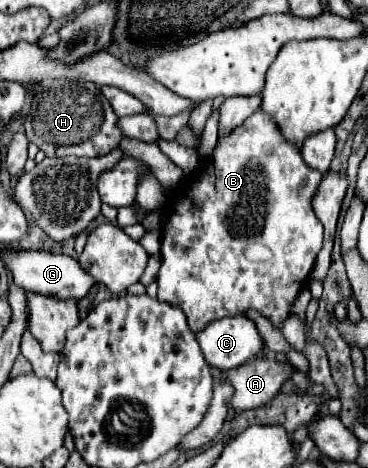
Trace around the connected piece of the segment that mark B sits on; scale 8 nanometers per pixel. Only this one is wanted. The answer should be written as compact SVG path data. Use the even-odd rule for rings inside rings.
M261 109L255 111L255 115L251 115L239 127L235 127L235 131L231 131L231 135L219 137L213 153L201 163L201 167L197 169L193 179L187 177L179 185L179 189L175 189L175 197L173 197L173 191L169 191L167 205L163 205L163 209L161 209L163 217L165 217L165 225L161 231L161 269L157 275L157 285L159 285L157 297L161 301L167 301L167 303L181 307L183 313L187 315L189 327L195 333L199 331L197 327L203 329L213 319L227 317L227 315L239 315L239 313L245 313L247 309L257 309L259 313L269 317L277 329L281 329L281 323L289 317L289 305L295 299L295 295L301 291L303 281L309 277L309 271L313 269L315 257L317 257L321 243L323 243L323 225L319 223L319 219L315 217L315 213L311 209L311 199L313 199L319 183L321 183L321 173L305 165L299 147L283 137L277 123L265 111L261 111Z

